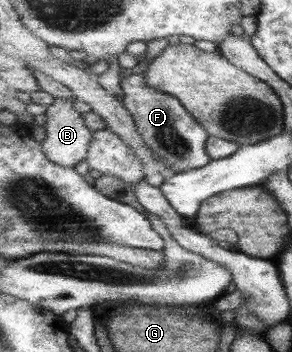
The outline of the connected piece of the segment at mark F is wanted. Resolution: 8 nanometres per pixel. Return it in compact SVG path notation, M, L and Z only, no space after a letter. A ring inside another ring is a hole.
M143 73L123 75L121 86L125 94L123 97L125 107L134 118L137 131L156 156L179 171L205 167L212 160L206 149L206 143L210 138L208 131L193 118L177 97L149 87Z

